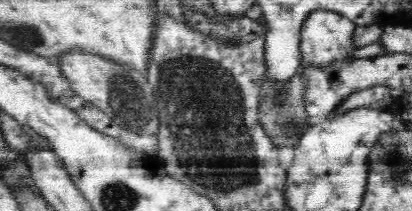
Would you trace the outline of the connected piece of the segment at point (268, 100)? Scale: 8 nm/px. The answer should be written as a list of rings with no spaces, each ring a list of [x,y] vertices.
[[[298,68],[290,78],[271,78],[270,71],[266,71],[260,78],[256,78],[257,114],[261,129],[268,133],[269,141],[277,150],[281,148],[296,148],[302,134],[314,123],[316,118],[308,114],[308,92],[311,88],[311,78],[307,77],[304,68]]]

